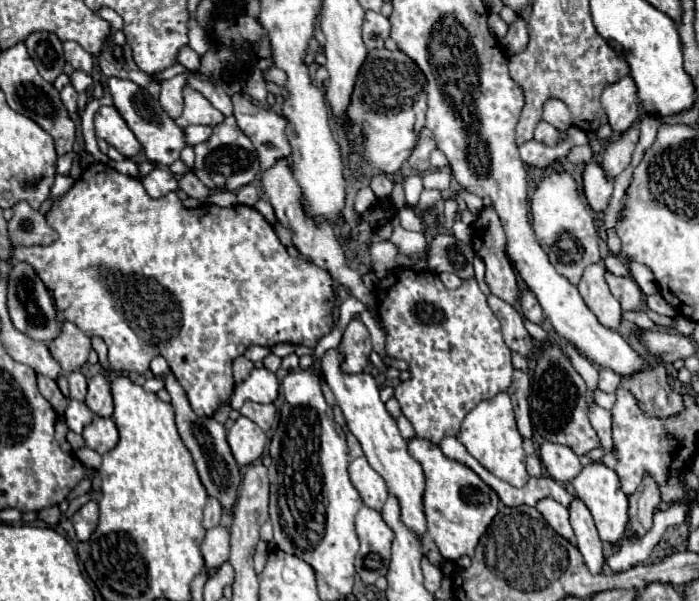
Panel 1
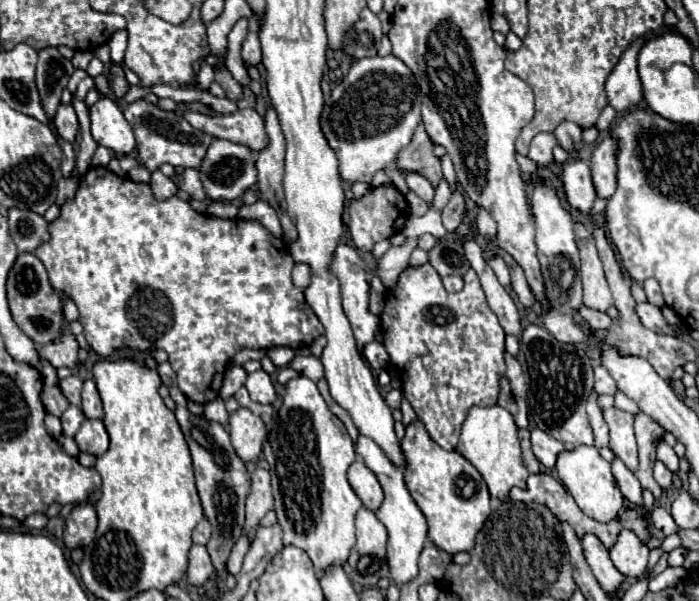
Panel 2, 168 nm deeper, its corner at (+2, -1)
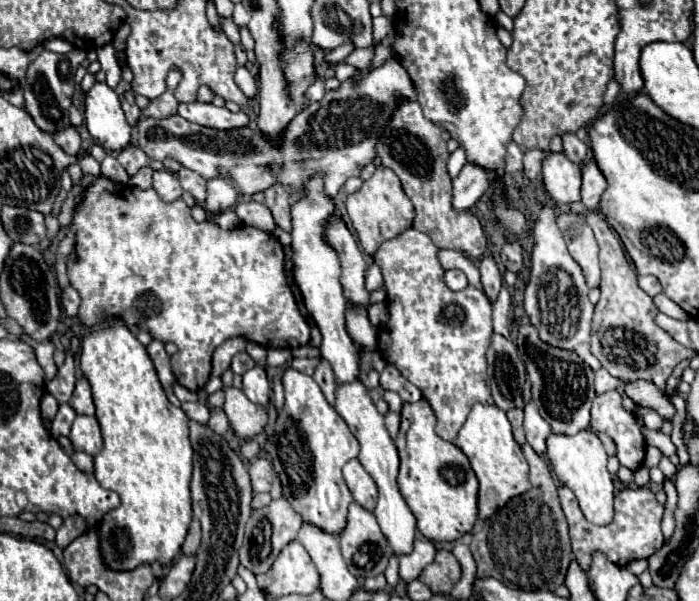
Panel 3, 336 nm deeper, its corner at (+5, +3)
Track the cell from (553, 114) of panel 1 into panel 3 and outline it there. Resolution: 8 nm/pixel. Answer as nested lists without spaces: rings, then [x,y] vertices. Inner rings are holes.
[[[569,132],[563,134],[563,152],[571,162],[581,164],[587,158],[587,144],[581,142],[573,132]]]

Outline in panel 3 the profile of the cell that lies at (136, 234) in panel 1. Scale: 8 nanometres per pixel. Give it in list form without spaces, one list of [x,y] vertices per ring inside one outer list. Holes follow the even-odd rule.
[[[99,176],[91,186],[85,188],[85,194],[83,194],[83,200],[81,204],[77,204],[75,212],[73,212],[73,220],[69,226],[61,226],[57,236],[51,240],[51,244],[47,246],[47,250],[43,250],[43,258],[49,266],[55,266],[55,258],[57,258],[57,246],[59,242],[69,234],[73,232],[75,234],[75,244],[73,244],[73,250],[71,254],[67,256],[67,272],[69,272],[69,280],[71,280],[71,286],[79,292],[81,296],[81,306],[79,306],[79,320],[85,324],[85,326],[95,326],[99,324],[101,320],[105,320],[107,316],[119,316],[129,328],[139,328],[139,330],[147,330],[151,334],[151,338],[155,340],[163,340],[163,342],[175,342],[179,352],[171,356],[171,368],[173,368],[173,374],[175,374],[175,380],[185,386],[187,390],[191,392],[197,392],[201,390],[209,376],[211,376],[211,356],[213,352],[217,350],[217,346],[221,346],[225,340],[229,338],[237,338],[241,336],[243,340],[247,342],[257,342],[265,348],[297,348],[297,346],[307,346],[309,344],[309,336],[311,336],[311,328],[309,324],[305,322],[305,318],[301,316],[299,308],[297,308],[297,302],[293,298],[293,292],[287,284],[287,276],[285,276],[285,252],[283,252],[283,246],[281,242],[269,234],[269,232],[263,232],[259,228],[253,228],[253,226],[237,226],[233,230],[223,230],[219,228],[215,222],[211,220],[205,220],[205,222],[195,222],[193,216],[191,216],[191,208],[179,198],[175,202],[161,202],[161,198],[157,196],[157,192],[153,188],[147,188],[147,190],[141,190],[141,188],[135,188],[135,186],[125,186],[125,184],[119,184],[111,178],[105,178],[105,176]]]

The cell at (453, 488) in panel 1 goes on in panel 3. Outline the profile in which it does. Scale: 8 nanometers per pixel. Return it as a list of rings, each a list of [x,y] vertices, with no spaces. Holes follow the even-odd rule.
[[[427,400],[403,404],[401,430],[395,444],[401,458],[397,484],[417,518],[419,532],[433,542],[455,542],[471,532],[477,522],[479,482],[461,448],[435,434],[435,414]]]

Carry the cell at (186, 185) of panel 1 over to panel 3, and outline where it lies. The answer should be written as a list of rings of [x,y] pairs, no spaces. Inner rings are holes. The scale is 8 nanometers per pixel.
[[[181,168],[177,172],[177,178],[179,178],[183,190],[191,192],[193,198],[197,200],[197,204],[203,206],[205,204],[205,178],[201,178],[197,172],[193,172],[189,168]]]

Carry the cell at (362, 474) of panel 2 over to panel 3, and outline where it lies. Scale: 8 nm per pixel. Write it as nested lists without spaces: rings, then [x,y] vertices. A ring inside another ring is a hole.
[[[349,460],[343,466],[343,478],[353,494],[353,498],[369,512],[375,510],[377,504],[377,484],[373,482],[373,478],[365,472],[365,468],[361,466],[359,460]]]

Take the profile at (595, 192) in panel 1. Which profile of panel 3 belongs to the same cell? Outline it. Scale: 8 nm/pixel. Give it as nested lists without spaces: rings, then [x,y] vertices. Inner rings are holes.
[[[549,154],[543,160],[545,188],[555,198],[557,204],[571,204],[581,200],[581,166],[569,162],[561,154]]]

